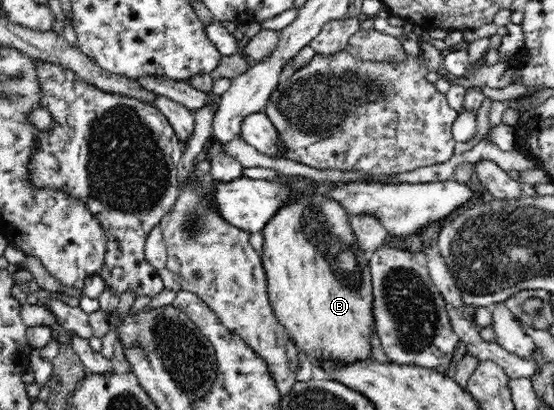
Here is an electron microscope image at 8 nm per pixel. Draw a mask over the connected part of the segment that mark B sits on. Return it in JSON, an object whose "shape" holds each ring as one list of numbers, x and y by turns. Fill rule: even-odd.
{"shape":[[317,194,313,198,301,196,287,204,263,230,264,245,261,252,264,270,268,276,268,299,275,317,287,334,301,348,309,360,326,363,354,364,359,360,372,360,371,342,375,334,373,282,367,254,355,239,348,216,336,200]]}

